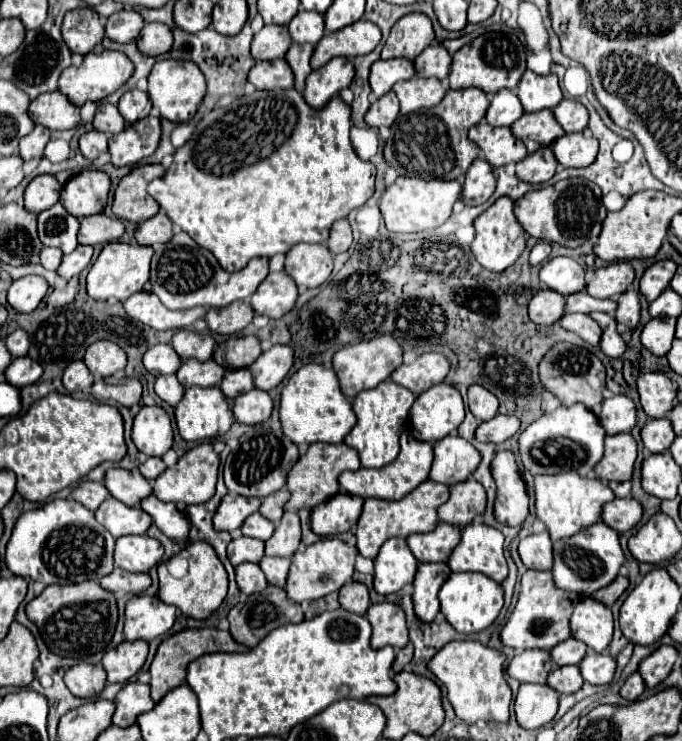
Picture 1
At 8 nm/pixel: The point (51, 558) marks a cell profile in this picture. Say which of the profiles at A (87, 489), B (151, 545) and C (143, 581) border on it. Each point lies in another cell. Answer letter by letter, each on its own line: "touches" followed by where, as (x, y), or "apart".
A: touches (81, 503)
B: touches (113, 553)
C: touches (107, 574)

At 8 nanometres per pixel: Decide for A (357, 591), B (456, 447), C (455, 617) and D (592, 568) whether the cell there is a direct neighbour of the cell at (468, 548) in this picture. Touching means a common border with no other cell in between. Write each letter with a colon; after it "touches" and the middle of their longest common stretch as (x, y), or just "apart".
A: apart
B: apart
C: touches (479, 573)
D: apart

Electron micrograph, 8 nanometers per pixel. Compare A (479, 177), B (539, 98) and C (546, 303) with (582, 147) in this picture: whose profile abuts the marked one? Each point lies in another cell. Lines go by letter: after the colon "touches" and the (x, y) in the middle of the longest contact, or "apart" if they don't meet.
A: apart
B: apart
C: apart

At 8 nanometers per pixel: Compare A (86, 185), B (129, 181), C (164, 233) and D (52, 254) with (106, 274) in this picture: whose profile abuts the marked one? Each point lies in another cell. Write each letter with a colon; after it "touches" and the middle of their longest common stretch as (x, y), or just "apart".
A: apart
B: apart
C: touches (144, 245)
D: apart

